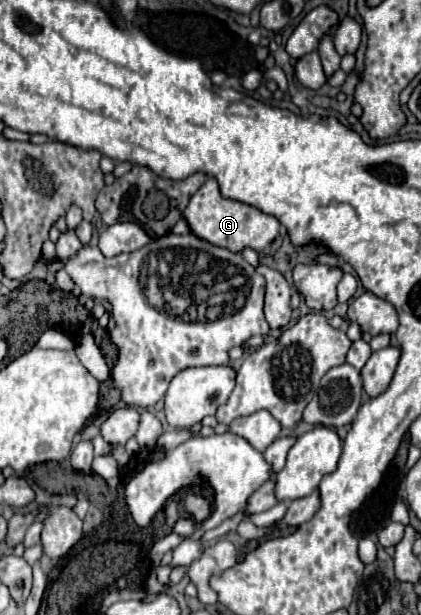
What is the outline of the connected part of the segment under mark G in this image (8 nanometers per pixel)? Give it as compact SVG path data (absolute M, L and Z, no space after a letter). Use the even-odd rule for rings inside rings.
M208 177L206 183L198 189L198 193L192 195L188 207L182 211L182 217L186 219L190 231L196 237L200 237L212 245L226 247L234 253L240 253L246 247L260 253L266 247L270 247L270 243L278 237L278 231L280 231L280 221L276 217L266 215L252 205L222 197L218 191L218 183L212 177Z

